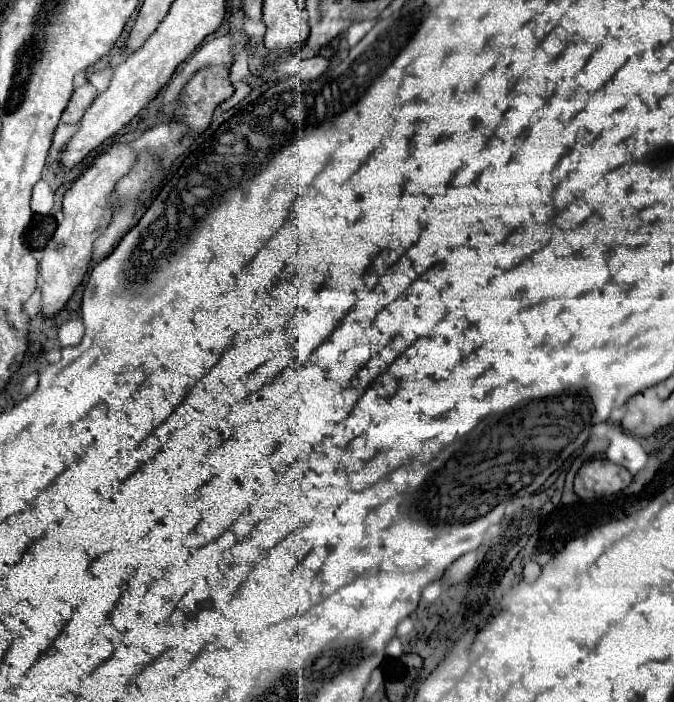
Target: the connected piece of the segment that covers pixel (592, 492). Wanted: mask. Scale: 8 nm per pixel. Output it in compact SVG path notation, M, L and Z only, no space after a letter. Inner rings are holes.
M595 459L589 465L581 467L575 477L575 495L581 499L611 497L627 489L633 481L633 475L607 459Z

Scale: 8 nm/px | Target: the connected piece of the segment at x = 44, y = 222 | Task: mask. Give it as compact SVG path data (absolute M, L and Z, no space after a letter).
M35 215L27 231L27 243L31 245L31 249L43 249L53 237L55 229L57 221L53 215Z

